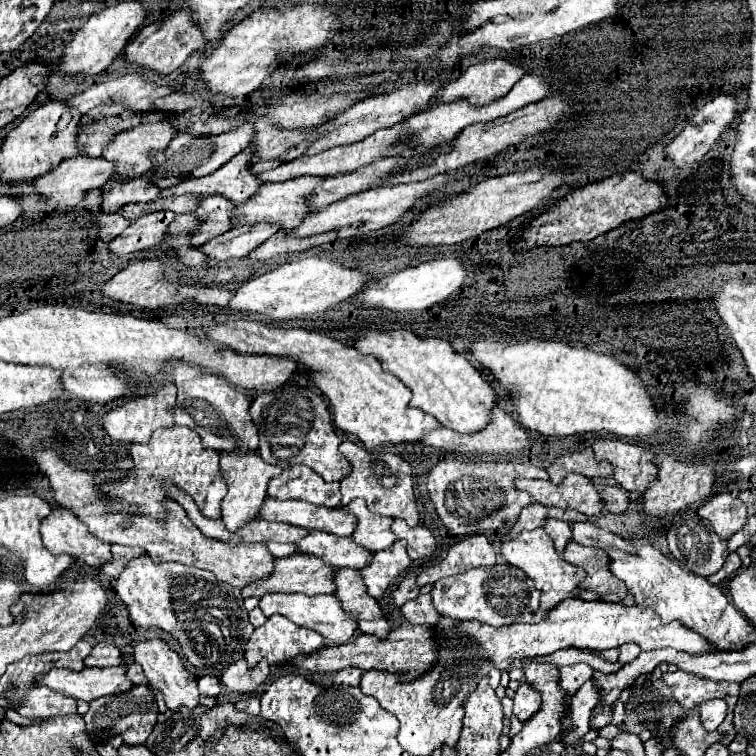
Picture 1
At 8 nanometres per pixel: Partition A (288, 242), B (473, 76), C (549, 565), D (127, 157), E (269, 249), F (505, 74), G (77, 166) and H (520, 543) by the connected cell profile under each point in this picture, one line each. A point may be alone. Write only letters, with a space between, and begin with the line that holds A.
A E
B F
C H
D
G

